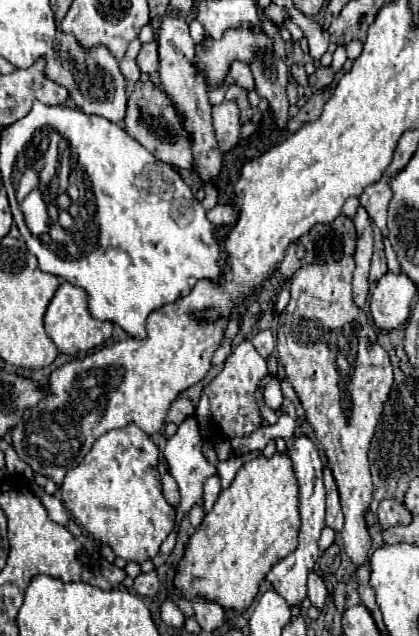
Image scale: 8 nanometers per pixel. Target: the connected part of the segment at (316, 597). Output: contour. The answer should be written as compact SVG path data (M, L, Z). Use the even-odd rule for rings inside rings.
M311 573L309 575L309 579L307 579L307 597L311 599L311 603L315 605L315 607L323 607L323 603L325 603L325 597L327 597L327 589L325 589L325 583L323 583L323 579L317 575L317 573Z

